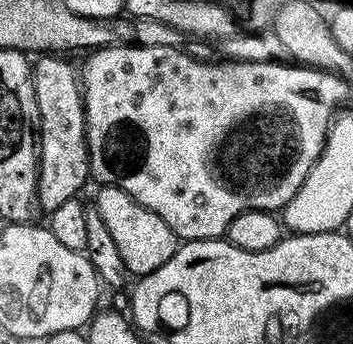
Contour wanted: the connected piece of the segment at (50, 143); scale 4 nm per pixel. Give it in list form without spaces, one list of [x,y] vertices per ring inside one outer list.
[[[45,55],[33,65],[33,86],[41,120],[41,162],[37,180],[37,203],[42,210],[52,211],[78,196],[88,181],[89,144],[85,134],[85,98],[81,96],[78,66],[61,55]]]

